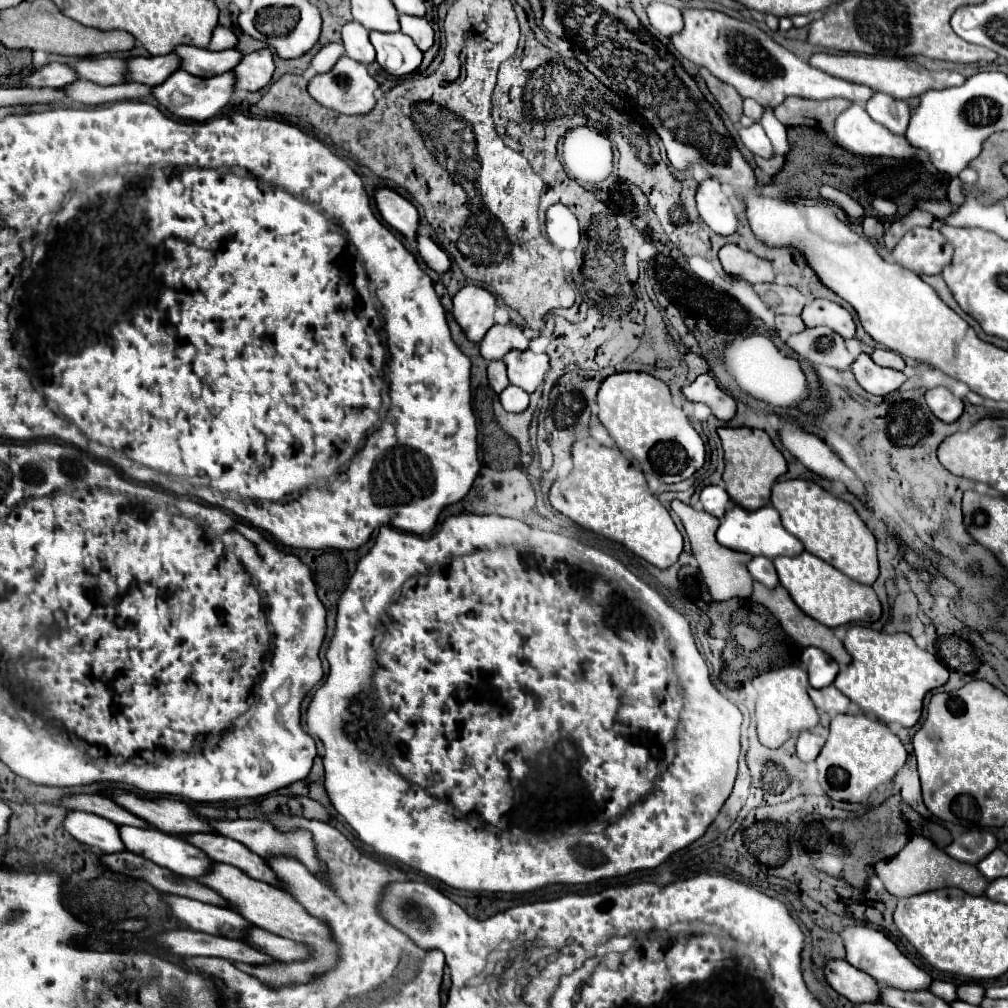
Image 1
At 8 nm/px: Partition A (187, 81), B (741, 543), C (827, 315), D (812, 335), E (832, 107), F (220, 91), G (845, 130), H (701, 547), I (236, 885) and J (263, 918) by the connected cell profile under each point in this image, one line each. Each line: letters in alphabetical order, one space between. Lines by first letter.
A F
B
C
D
E
G
H
I J

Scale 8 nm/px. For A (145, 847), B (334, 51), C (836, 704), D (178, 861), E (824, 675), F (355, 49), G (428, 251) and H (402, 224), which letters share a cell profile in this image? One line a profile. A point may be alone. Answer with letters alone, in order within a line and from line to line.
A D
B
C
E
F
G
H

